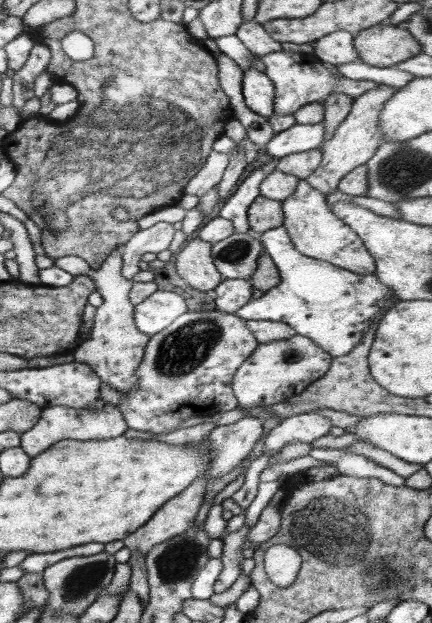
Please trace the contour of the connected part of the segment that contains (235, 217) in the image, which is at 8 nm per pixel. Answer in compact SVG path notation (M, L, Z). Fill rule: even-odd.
M270 161L254 169L222 206L220 216L232 222L236 233L246 234L251 231L247 219L248 207L259 195L260 183L276 168L277 161Z

